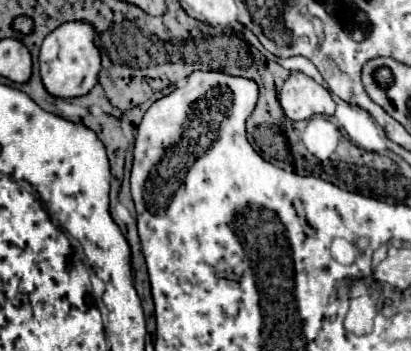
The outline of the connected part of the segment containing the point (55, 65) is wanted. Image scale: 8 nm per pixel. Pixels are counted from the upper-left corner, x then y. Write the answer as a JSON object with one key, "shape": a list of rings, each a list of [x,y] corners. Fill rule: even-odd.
{"shape":[[[70,21],[56,27],[40,47],[40,75],[44,87],[54,97],[80,97],[86,95],[96,83],[100,73],[100,51],[94,45],[94,27],[86,21]]]}

